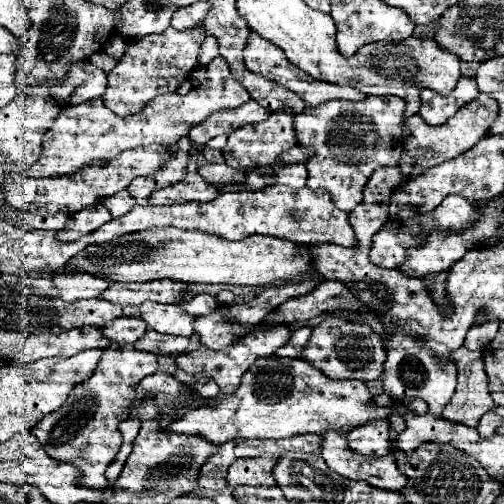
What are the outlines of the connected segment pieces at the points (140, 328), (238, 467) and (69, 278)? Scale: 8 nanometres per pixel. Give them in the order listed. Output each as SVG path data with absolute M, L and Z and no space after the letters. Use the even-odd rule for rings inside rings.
M123 316L123 318L115 318L113 322L109 322L107 326L101 328L101 334L111 340L111 342L135 342L139 340L147 330L147 324L141 318L131 318L131 316Z
M239 458L231 464L227 472L227 484L233 486L275 486L275 478L271 474L273 458Z
M55 274L55 288L59 290L59 298L63 302L75 302L81 298L95 298L109 286L103 278L91 278L91 274Z

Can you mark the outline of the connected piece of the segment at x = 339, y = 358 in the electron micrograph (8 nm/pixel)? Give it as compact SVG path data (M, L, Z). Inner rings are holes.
M335 314L325 318L321 324L313 328L311 342L303 350L303 360L309 360L315 368L323 370L329 378L359 378L359 380L377 380L383 374L385 348L381 336L361 320L349 320L343 314Z

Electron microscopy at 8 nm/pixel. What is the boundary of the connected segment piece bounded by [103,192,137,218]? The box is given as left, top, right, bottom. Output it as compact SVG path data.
M119 192L119 194L111 196L111 198L107 198L103 204L109 208L109 212L111 212L113 218L119 218L119 216L127 214L127 210L131 210L137 202L127 192Z

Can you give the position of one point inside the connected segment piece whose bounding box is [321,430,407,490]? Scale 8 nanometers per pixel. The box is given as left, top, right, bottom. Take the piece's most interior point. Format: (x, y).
(380, 472)

